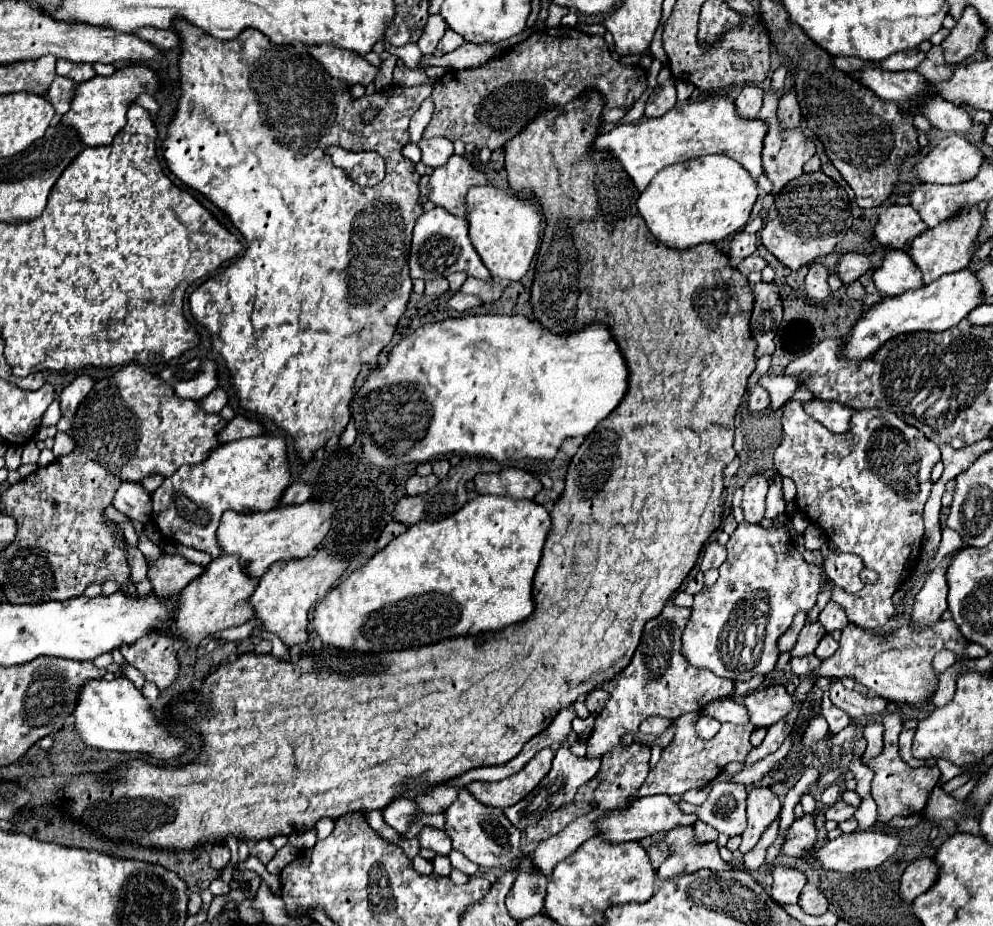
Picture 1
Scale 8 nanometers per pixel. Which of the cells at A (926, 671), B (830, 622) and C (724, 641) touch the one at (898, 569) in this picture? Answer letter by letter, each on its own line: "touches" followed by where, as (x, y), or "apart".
A: touches (860, 626)
B: touches (843, 607)
C: touches (821, 582)

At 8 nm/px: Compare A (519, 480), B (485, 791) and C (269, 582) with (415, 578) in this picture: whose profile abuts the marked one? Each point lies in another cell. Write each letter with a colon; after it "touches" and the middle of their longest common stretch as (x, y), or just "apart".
A: touches (506, 495)
B: apart
C: touches (328, 591)

